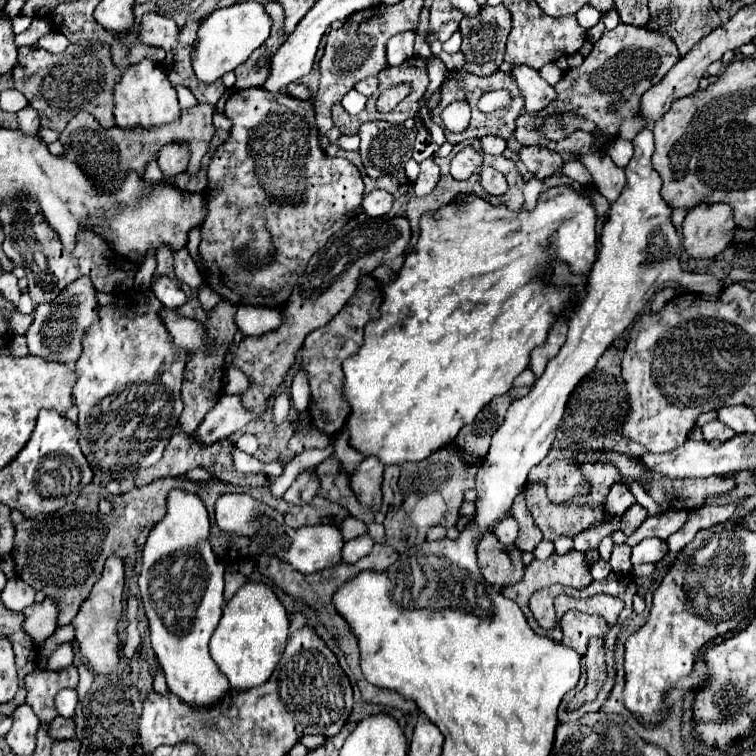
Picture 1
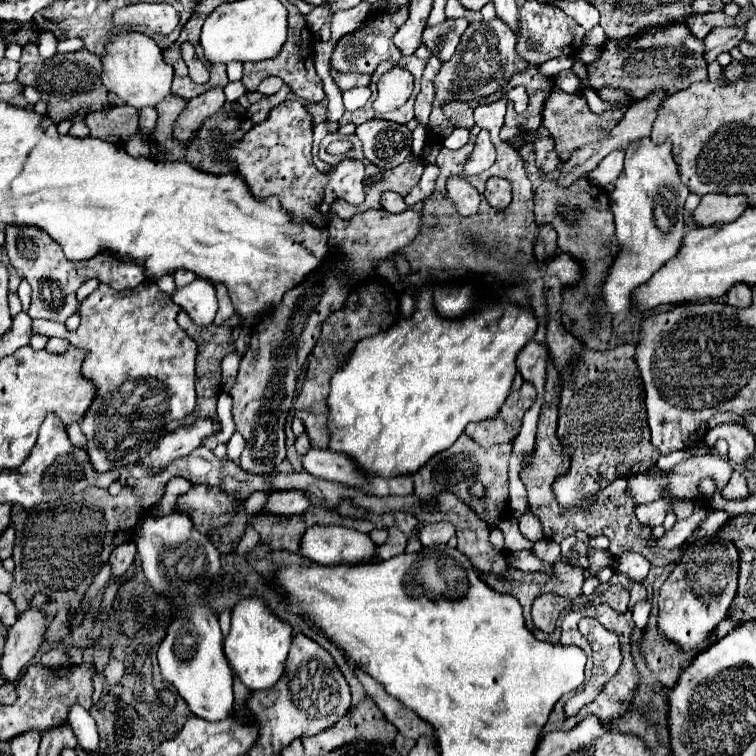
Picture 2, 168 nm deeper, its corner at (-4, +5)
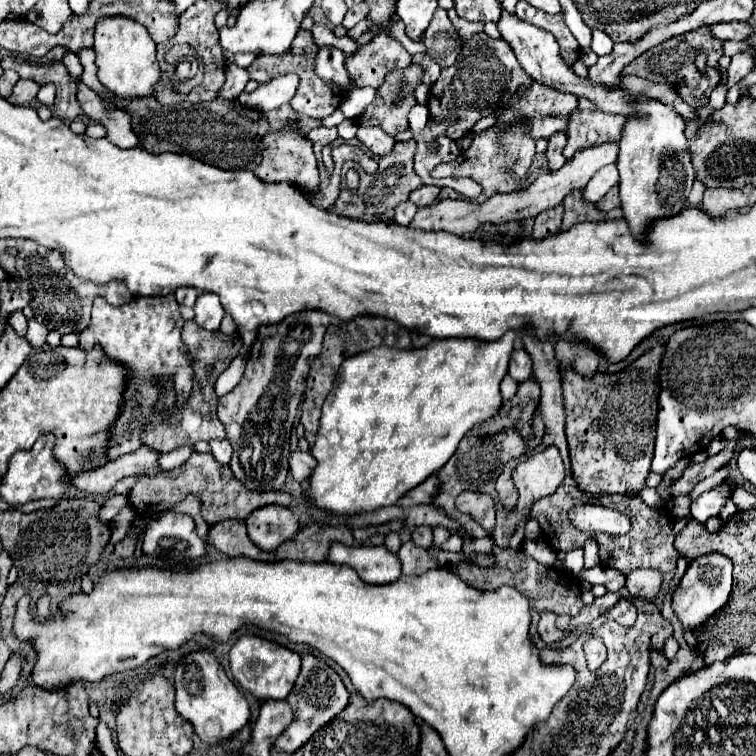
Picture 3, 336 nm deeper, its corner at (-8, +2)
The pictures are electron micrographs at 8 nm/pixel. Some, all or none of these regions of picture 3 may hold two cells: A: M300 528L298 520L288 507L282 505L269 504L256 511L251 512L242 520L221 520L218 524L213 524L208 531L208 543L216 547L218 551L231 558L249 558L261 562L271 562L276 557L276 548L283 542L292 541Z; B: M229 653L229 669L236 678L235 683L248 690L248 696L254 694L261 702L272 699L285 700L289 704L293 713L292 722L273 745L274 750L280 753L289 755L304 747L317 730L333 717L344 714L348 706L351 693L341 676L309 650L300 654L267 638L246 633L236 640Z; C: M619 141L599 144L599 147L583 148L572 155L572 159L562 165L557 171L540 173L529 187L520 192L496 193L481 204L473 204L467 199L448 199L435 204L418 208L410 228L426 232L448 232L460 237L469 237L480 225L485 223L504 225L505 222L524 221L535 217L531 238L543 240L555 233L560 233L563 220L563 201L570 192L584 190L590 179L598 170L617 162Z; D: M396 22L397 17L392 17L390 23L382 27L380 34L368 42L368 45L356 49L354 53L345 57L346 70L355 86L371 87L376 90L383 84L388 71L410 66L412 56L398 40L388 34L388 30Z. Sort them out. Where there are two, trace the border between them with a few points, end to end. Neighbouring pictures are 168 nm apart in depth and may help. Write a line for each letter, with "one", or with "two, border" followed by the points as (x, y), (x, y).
A: two, border (245, 521), (247, 536), (258, 547), (274, 552)
B: two, border (301, 654), (298, 675), (293, 686), (284, 697), (285, 699)
C: two, border (561, 204), (544, 209), (534, 216)
D: one

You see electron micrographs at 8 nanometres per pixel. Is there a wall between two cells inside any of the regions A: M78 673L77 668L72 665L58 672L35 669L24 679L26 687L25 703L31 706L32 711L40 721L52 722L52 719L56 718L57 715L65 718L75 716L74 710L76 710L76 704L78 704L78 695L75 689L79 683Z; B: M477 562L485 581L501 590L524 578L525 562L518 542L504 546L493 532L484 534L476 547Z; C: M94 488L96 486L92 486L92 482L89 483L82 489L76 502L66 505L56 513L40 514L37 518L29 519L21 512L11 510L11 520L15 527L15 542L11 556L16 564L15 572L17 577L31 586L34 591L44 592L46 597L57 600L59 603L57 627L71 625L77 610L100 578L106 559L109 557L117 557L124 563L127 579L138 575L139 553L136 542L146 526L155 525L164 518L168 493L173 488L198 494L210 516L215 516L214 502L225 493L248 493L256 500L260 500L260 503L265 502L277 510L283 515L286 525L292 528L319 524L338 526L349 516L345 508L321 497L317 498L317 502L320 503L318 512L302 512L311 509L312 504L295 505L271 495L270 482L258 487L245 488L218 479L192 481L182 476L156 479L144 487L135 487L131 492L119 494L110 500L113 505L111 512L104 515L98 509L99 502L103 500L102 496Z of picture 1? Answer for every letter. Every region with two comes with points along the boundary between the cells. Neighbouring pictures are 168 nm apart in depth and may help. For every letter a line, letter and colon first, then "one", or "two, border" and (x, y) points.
A: two, border (74, 689), (72, 687), (62, 687), (53, 696), (53, 703), (58, 714)
B: one
C: one

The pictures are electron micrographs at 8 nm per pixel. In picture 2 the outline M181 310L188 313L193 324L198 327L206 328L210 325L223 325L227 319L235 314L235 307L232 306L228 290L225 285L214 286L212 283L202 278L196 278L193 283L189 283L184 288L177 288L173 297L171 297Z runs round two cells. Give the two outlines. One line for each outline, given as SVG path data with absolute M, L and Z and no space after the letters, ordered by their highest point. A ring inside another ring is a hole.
M196 278L184 288L177 288L171 298L198 327L206 328L216 318L219 306L215 286L205 279Z
M219 284L215 286L215 291L218 301L218 312L216 318L213 321L213 325L223 325L227 319L230 319L235 314L235 307L232 306L230 297L228 296L228 290L225 285Z

